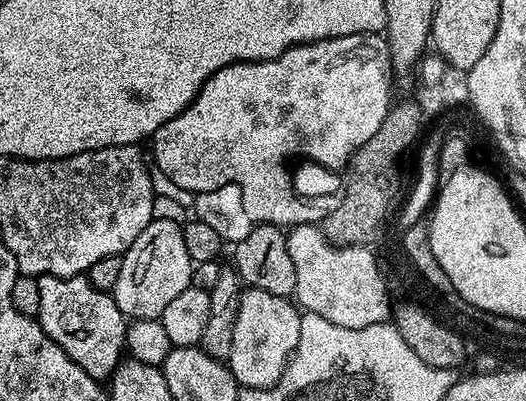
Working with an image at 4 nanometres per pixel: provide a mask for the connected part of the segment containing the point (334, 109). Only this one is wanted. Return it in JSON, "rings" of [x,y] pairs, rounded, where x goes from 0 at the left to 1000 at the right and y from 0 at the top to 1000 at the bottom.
{"rings":[[[675,82],[656,92],[629,92],[618,102],[593,102],[586,112],[559,112],[536,137],[511,152],[454,152],[443,162],[422,167],[392,197],[392,207],[380,219],[380,234],[344,282],[331,287],[331,297],[323,297],[314,312],[300,317],[300,327],[289,334],[285,392],[293,404],[295,429],[304,431],[323,456],[352,469],[354,476],[367,484],[407,476],[407,466],[422,466],[424,461],[449,461],[460,476],[460,506],[481,556],[534,566],[603,559],[605,541],[586,531],[587,504],[557,476],[557,444],[548,441],[546,426],[538,421],[540,401],[551,399],[553,392],[587,392],[589,399],[603,401],[605,409],[618,411],[624,421],[652,424],[673,387],[673,377],[681,377],[681,367],[688,367],[688,357],[696,357],[696,347],[705,347],[711,327],[719,327],[719,317],[726,317],[740,272],[749,259],[745,192],[749,195],[749,175],[745,142],[738,135],[738,107],[721,82]]]}

